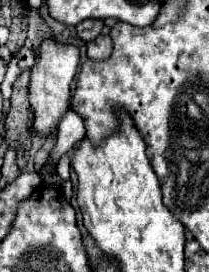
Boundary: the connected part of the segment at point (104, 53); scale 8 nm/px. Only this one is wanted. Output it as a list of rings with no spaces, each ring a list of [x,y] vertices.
[[[99,36],[97,40],[87,44],[87,56],[91,60],[107,60],[111,56],[113,50],[113,42],[109,36]]]

